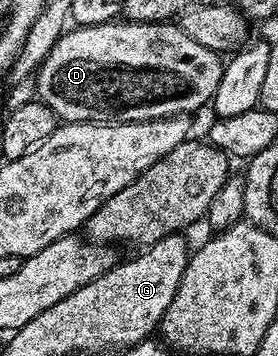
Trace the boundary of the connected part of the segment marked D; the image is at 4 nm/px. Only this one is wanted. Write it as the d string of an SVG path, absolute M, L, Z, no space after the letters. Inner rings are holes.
M112 21L92 27L76 26L74 30L68 30L57 40L34 76L35 94L38 102L47 106L54 113L56 120L63 123L136 123L137 121L153 121L154 119L172 119L174 115L192 113L191 111L205 106L206 103L208 106L214 100L215 90L221 81L224 65L220 52L205 49L205 45L197 45L197 41L193 41L193 37L185 34L174 22Z

